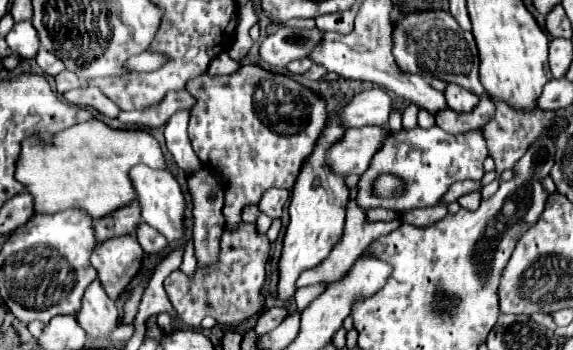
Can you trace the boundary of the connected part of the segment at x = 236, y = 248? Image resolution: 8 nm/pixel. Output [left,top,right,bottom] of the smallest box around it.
[166,224,270,328]

